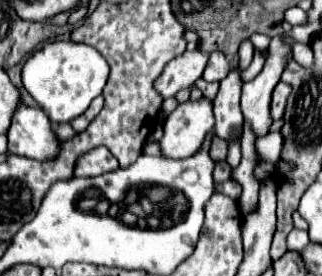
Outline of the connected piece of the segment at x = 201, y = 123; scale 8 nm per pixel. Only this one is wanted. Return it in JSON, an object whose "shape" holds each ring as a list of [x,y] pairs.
{"shape":[[[188,100],[180,104],[164,122],[164,136],[160,140],[166,158],[188,158],[200,150],[206,136],[214,132],[212,100]]]}

